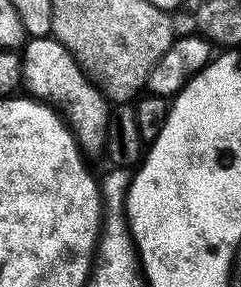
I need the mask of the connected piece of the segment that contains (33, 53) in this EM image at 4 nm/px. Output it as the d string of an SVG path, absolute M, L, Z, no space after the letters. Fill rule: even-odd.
M34 37L25 40L22 46L24 58L23 88L37 101L43 101L55 107L70 124L76 140L89 154L96 153L108 144L108 118L110 102L100 88L82 71L82 67L62 47L55 37Z

